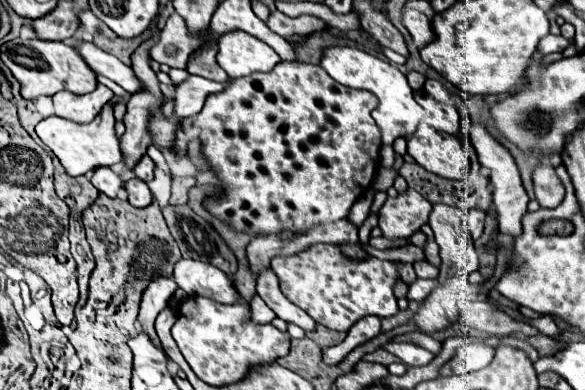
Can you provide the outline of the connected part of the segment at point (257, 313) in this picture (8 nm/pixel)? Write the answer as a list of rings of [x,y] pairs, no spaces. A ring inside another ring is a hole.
[[[258,294],[250,301],[250,305],[252,305],[252,319],[256,323],[270,323],[276,317],[274,311],[258,297]]]

